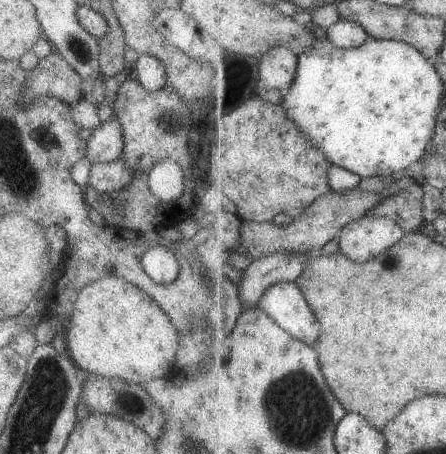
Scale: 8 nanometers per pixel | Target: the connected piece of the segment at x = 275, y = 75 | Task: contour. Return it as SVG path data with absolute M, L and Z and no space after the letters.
M286 46L269 49L260 60L260 81L262 89L277 89L282 94L292 87L298 69L298 53Z

